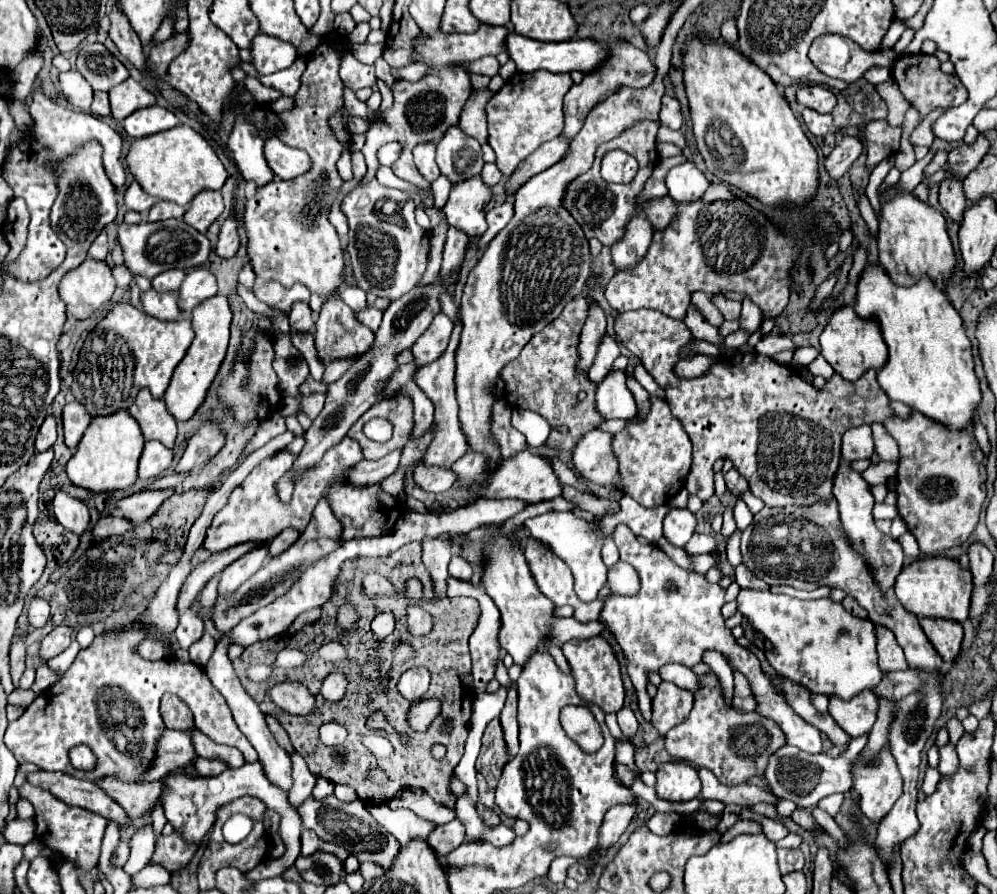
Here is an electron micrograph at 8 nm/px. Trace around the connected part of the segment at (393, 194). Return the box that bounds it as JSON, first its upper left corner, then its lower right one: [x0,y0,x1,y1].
[340,178,428,302]

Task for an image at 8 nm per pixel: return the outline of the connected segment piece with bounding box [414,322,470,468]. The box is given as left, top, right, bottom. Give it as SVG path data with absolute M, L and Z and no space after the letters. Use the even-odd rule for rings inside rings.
M456 322L446 352L438 360L434 360L432 364L422 366L422 368L418 368L414 372L414 382L418 384L418 388L424 390L424 394L434 402L434 408L436 408L436 414L434 414L436 436L434 436L434 442L430 444L430 448L428 448L426 456L424 456L424 464L440 464L444 468L450 468L450 464L454 464L454 460L464 456L464 452L470 448L468 440L466 440L466 436L464 436L464 432L460 428L458 402L456 402L456 394L454 394L454 370L456 370L454 352L456 352L458 342L460 342L460 332L462 332L462 324Z

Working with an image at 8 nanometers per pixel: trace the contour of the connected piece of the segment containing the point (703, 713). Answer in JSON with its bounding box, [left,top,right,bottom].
[664,670,786,786]

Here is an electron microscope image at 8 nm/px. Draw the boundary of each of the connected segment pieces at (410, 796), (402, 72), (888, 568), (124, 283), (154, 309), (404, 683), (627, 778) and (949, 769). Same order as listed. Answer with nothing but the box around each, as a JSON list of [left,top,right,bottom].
[[388,788,456,824],[392,64,426,80],[832,464,904,590],[112,266,132,288],[142,290,182,322],[398,668,430,700],[614,764,634,786],[938,744,958,776]]

